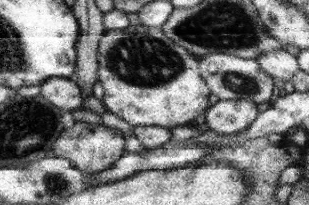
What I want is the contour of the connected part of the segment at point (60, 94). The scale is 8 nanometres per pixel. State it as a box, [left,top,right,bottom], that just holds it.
[40,78,84,111]

